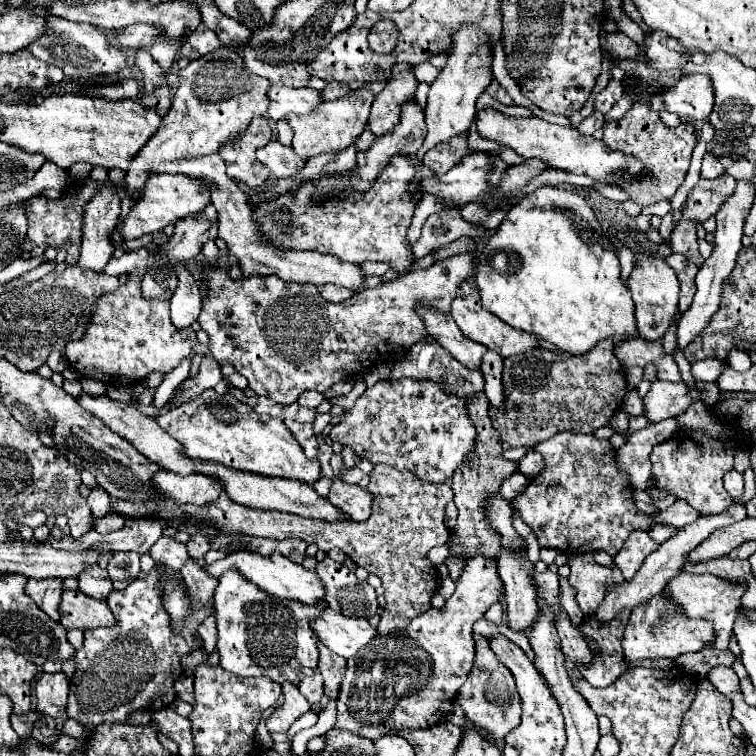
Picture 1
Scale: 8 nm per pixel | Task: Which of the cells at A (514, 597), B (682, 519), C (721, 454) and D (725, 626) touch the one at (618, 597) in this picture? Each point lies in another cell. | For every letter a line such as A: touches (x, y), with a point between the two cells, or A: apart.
A: apart
B: touches (689, 523)
C: touches (718, 512)
D: touches (671, 579)

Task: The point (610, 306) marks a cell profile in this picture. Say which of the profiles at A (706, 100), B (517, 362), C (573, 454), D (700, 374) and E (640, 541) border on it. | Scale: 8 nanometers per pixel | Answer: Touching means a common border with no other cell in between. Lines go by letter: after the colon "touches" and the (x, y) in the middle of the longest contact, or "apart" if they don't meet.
A: apart
B: touches (593, 347)
C: apart
D: apart
E: apart

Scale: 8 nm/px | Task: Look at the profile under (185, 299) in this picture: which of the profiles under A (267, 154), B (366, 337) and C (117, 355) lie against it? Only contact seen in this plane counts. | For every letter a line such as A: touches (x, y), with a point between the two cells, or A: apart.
A: apart
B: touches (199, 311)
C: touches (171, 321)

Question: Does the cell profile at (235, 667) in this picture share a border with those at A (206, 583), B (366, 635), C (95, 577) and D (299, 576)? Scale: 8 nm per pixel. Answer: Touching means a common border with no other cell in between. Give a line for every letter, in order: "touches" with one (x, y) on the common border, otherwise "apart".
A: touches (213, 591)
B: touches (311, 628)
C: apart
D: touches (265, 590)

